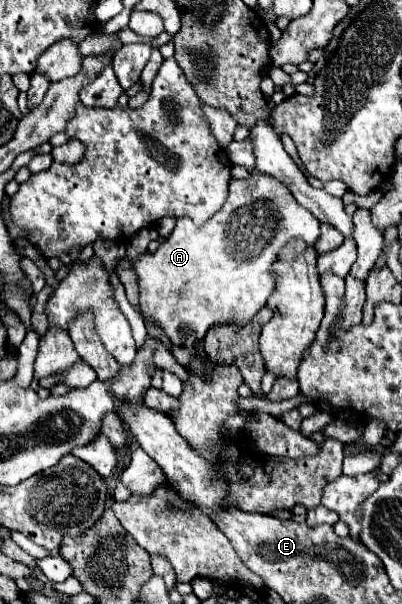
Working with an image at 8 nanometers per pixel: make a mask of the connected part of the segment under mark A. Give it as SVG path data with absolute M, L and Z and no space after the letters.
M251 174L247 180L231 180L231 184L229 184L229 198L227 198L227 202L223 204L223 208L221 208L217 214L213 214L211 220L207 220L201 228L195 228L195 224L191 222L191 218L179 218L175 230L173 230L171 236L157 248L157 252L153 252L153 254L151 254L151 252L145 252L145 254L141 254L141 256L137 258L137 262L131 262L131 268L133 268L133 272L137 274L139 306L141 306L141 316L143 316L143 320L157 324L157 326L163 330L163 334L167 336L167 340L171 342L171 346L187 346L187 348L189 348L189 346L199 346L201 340L203 340L203 336L205 336L205 332L207 332L209 328L213 328L213 326L219 326L219 324L245 326L245 324L255 316L255 312L265 306L267 296L271 296L271 292L275 290L275 278L273 278L273 274L271 274L271 264L275 262L275 258L277 258L279 250L283 248L283 244L287 244L287 242L293 240L293 238L301 238L303 242L307 242L309 246L313 246L315 240L319 238L319 220L317 220L307 208L299 206L299 204L295 202L295 198L291 196L291 192L289 192L279 180L275 180L275 178L267 176L267 174Z

